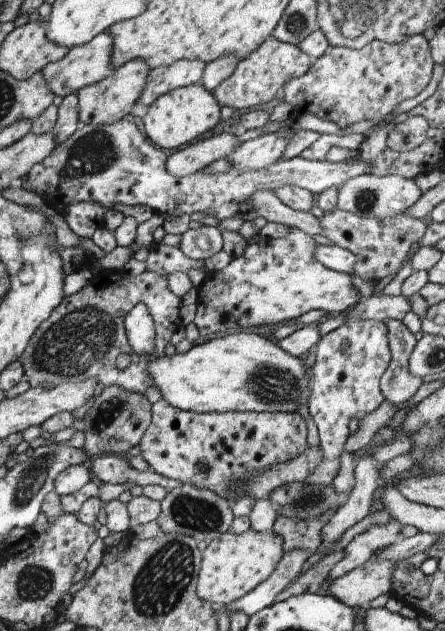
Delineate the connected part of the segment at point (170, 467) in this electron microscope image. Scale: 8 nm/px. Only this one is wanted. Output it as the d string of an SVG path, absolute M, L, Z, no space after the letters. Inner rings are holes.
M160 398L158 402L152 406L152 420L150 425L145 429L144 435L140 440L139 447L140 453L150 465L152 471L158 475L166 476L175 480L180 480L182 483L190 482L193 486L199 488L208 488L210 491L217 493L220 497L226 498L230 503L235 503L236 499L240 497L233 491L231 485L234 480L245 480L252 472L261 472L270 466L277 463L288 461L297 455L300 455L307 446L305 419L299 413L292 412L193 412L188 410L181 410L172 407L164 398Z

